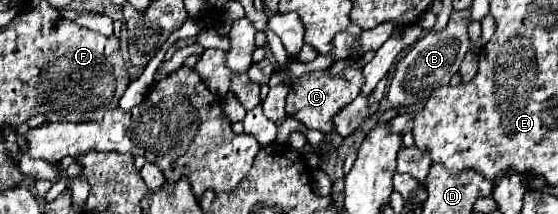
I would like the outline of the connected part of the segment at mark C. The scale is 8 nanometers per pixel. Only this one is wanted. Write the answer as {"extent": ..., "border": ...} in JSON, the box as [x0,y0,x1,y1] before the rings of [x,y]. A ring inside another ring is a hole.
{"extent":[287,69,363,133],"border":[[[345,69],[337,77],[329,77],[325,71],[315,71],[301,79],[287,79],[289,83],[295,83],[295,91],[287,97],[287,113],[295,115],[309,129],[317,129],[321,133],[331,133],[333,131],[331,117],[359,95],[359,89],[363,83],[361,79],[363,79],[361,69]]]}

